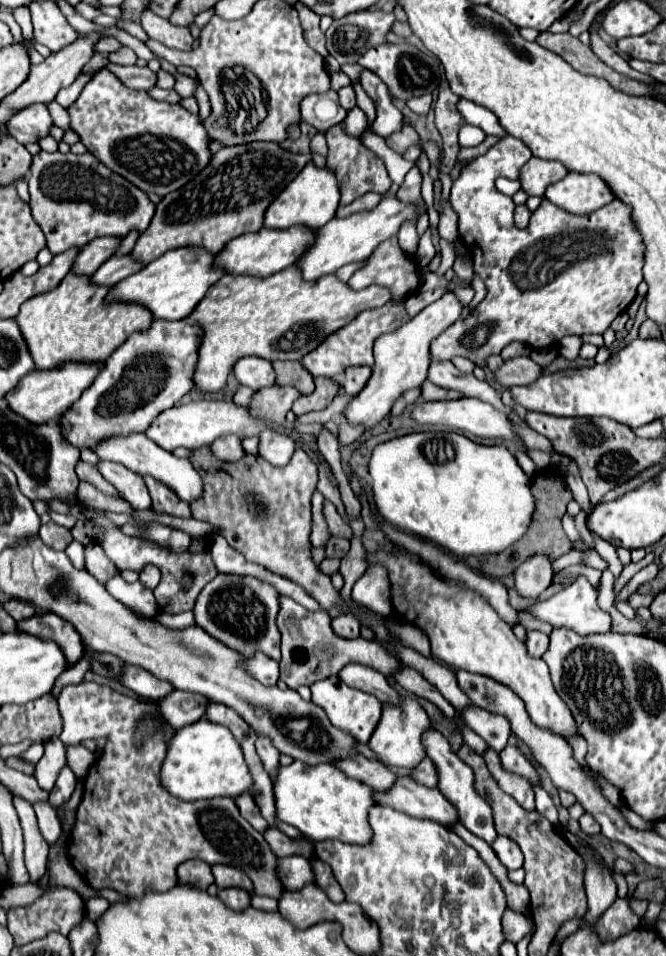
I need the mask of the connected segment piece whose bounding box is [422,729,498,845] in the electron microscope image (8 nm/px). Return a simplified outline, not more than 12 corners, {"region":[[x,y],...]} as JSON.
{"region":[[436,729],[422,735],[438,789],[476,837],[498,837],[472,769]]}

